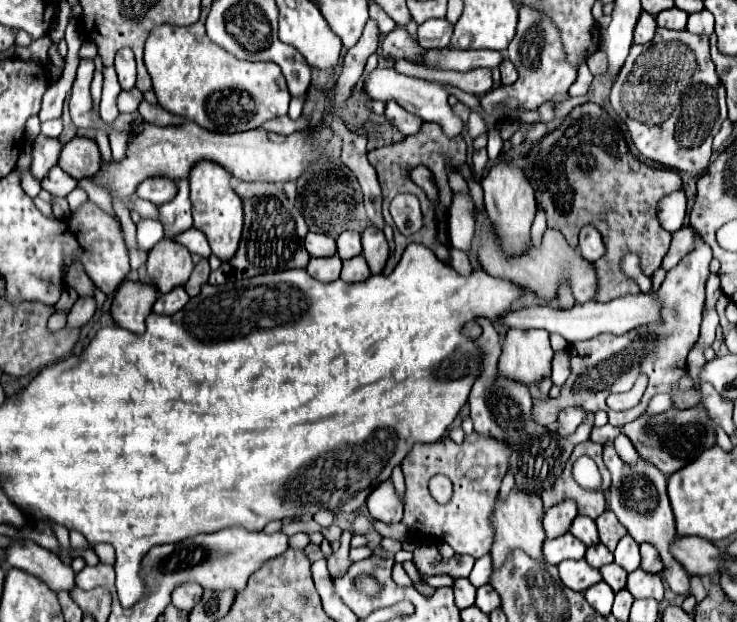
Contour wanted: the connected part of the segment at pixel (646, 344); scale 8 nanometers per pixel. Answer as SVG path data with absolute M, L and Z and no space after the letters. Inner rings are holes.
M697 235L697 247L693 253L689 253L675 269L671 269L655 293L659 305L661 305L661 321L649 323L637 329L631 329L623 335L597 335L593 339L581 341L577 345L569 347L571 353L571 375L561 387L561 395L557 399L533 399L533 415L535 421L549 425L555 423L559 413L565 407L577 405L585 411L605 411L609 415L609 423L615 427L623 427L625 423L637 419L649 399L657 393L667 393L673 399L673 409L687 409L693 405L699 405L701 391L697 387L691 387L687 391L681 391L679 381L683 375L687 375L687 353L699 339L699 325L701 325L701 311L705 303L705 281L709 275L709 261L711 261L711 249L703 243L703 239ZM645 373L649 377L649 387L645 389L645 395L641 403L629 411L611 411L605 403L609 393L623 393L633 387L637 377Z

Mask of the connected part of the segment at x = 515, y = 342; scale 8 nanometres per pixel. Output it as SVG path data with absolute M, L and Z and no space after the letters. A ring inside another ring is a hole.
M509 329L499 357L499 375L523 385L537 385L551 375L551 361L553 349L547 331Z

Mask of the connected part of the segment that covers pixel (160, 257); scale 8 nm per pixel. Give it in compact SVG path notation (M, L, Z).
M161 239L147 255L147 275L161 293L169 293L173 287L185 285L191 271L191 253L171 239Z

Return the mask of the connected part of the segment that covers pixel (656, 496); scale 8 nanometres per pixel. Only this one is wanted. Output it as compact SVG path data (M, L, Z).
M607 441L603 445L603 461L605 467L611 473L611 487L607 493L607 505L609 509L617 515L619 523L629 531L629 535L637 541L637 543L653 543L657 547L657 551L661 553L663 559L663 575L665 581L669 583L671 591L685 595L689 593L689 573L685 571L685 567L681 563L675 561L675 557L671 555L671 543L675 541L675 519L673 519L673 511L669 505L669 495L667 495L667 475L661 473L655 465L649 465L649 461L639 459L635 465L625 463L615 447L613 441Z

